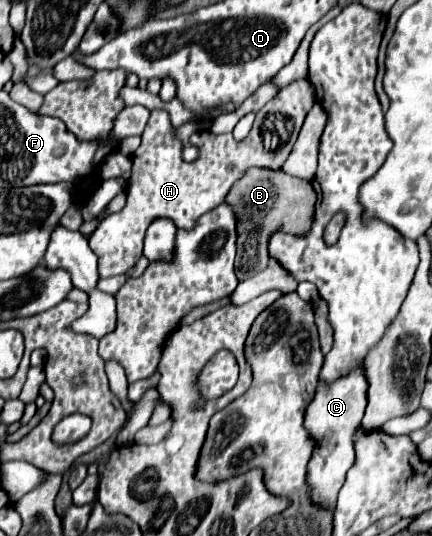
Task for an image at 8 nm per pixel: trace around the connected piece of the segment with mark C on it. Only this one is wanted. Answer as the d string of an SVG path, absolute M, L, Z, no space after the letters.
M362 364L350 370L344 378L338 378L336 382L326 384L320 380L316 386L314 400L306 410L304 426L308 428L310 436L316 440L316 448L308 464L308 488L312 490L312 498L330 510L336 508L338 492L354 460L352 438L366 410L366 390L368 390L368 382L364 382L364 364Z

